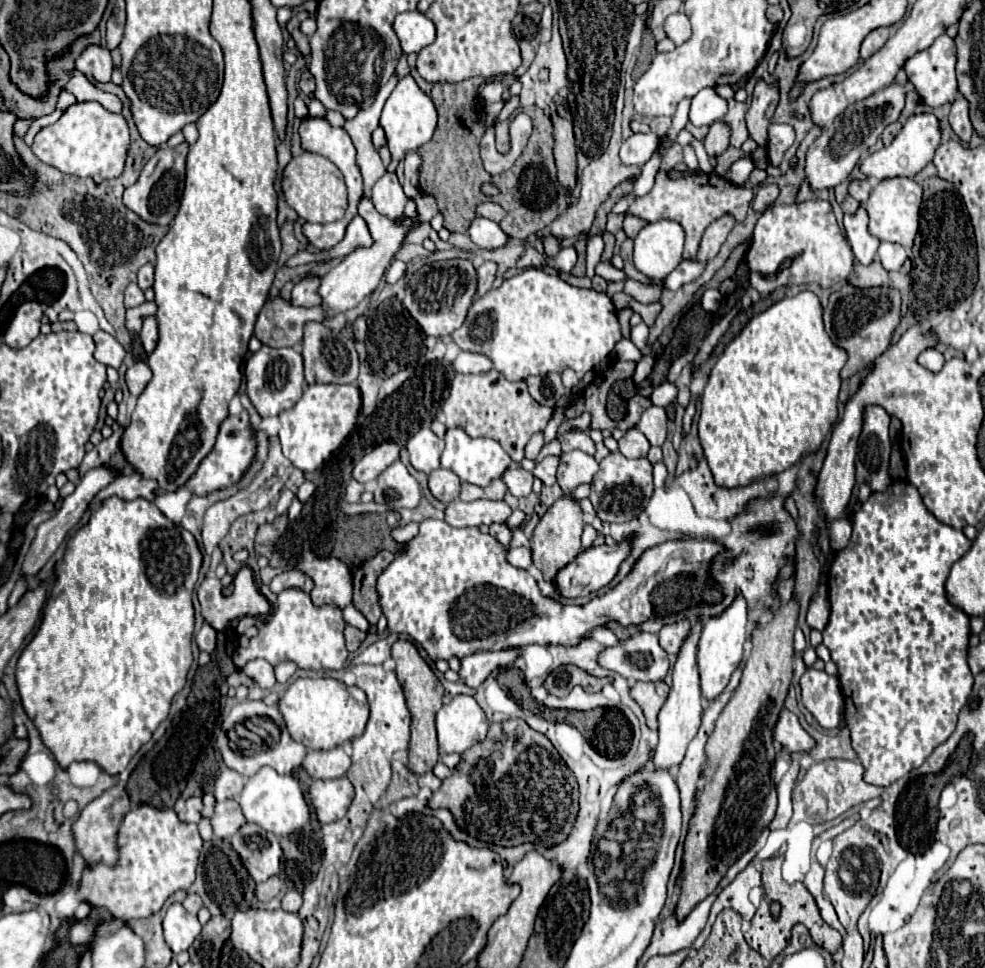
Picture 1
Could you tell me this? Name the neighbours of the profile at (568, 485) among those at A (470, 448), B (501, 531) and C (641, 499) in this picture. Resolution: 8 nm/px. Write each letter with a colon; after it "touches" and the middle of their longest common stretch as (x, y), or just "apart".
A: apart
B: apart
C: touches (595, 472)

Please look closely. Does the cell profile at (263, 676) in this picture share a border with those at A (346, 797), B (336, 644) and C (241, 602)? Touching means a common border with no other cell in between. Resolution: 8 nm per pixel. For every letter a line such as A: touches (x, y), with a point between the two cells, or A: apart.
A: apart
B: touches (258, 658)
C: apart

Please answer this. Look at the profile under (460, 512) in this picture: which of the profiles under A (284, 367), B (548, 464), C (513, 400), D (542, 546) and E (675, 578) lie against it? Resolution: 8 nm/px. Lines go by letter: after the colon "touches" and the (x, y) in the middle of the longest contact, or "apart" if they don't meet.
A: apart
B: apart
C: apart
D: apart
E: touches (458, 527)

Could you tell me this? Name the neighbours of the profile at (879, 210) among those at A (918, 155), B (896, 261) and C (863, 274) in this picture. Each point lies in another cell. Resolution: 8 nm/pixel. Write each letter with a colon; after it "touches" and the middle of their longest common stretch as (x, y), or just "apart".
A: touches (894, 177)
B: touches (896, 243)
C: apart

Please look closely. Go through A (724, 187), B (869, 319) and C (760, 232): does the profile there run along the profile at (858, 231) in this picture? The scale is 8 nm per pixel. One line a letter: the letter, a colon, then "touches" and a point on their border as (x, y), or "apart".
A: apart
B: apart
C: touches (851, 249)

